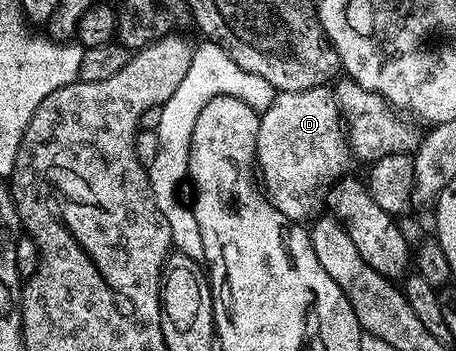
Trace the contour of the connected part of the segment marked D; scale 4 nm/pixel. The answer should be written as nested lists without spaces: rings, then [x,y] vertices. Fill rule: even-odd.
[[[328,87],[297,93],[277,92],[269,109],[260,113],[256,152],[258,173],[272,206],[282,211],[282,215],[286,215],[291,221],[311,222],[317,216],[316,209],[325,208],[332,186],[351,170],[348,168],[354,162],[354,150],[342,128],[342,110],[337,104],[335,92]]]

